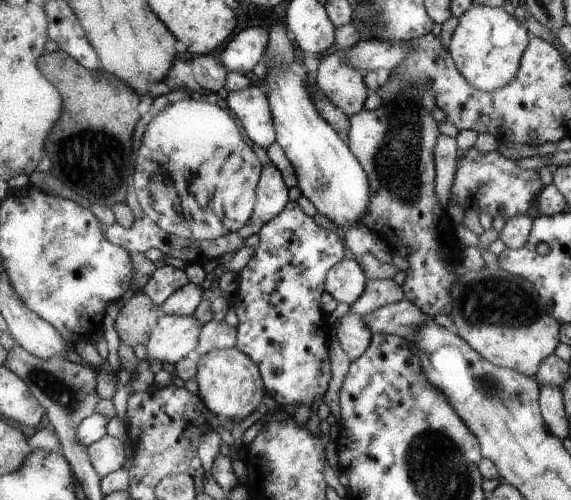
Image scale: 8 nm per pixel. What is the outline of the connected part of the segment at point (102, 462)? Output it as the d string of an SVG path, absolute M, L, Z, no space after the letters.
M109 435L87 446L90 463L101 478L114 473L125 463L125 446L119 438Z

